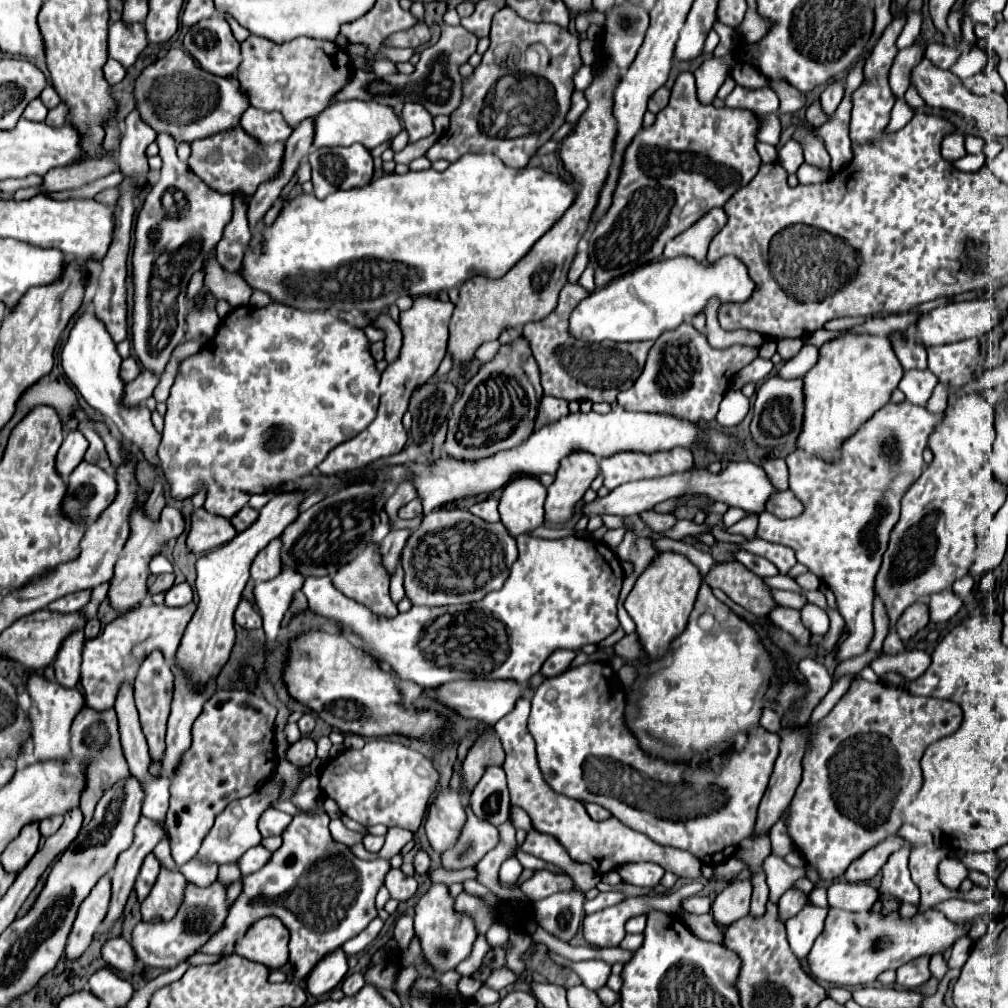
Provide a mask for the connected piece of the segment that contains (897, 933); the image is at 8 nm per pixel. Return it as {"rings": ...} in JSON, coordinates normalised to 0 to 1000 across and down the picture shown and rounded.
{"rings":[[[823,901],[819,909],[819,917],[804,948],[800,948],[802,964],[810,972],[817,972],[825,978],[855,978],[865,976],[869,968],[877,962],[889,962],[895,956],[913,950],[917,946],[931,946],[944,940],[944,937],[958,929],[964,919],[964,913],[956,917],[948,917],[940,913],[931,903],[921,903],[917,907],[909,907],[907,911],[895,913],[891,905],[883,909],[875,909],[873,905],[839,905],[831,901]]]}

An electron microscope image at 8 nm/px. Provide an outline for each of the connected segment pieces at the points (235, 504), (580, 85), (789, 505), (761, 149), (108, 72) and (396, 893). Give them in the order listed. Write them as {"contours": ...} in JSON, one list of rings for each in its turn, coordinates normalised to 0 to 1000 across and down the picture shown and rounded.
{"contours":[[[[216,482],[208,484],[206,494],[202,504],[210,510],[222,512],[222,514],[230,514],[232,510],[236,510],[244,500],[246,500],[248,492],[244,488],[236,488],[236,486],[220,486]]],[[[577,65],[573,69],[573,73],[569,73],[569,83],[571,83],[571,89],[581,89],[587,81],[587,67],[585,65]]],[[[784,486],[774,488],[772,492],[768,492],[768,496],[764,496],[764,500],[760,500],[760,508],[768,510],[770,514],[788,514],[794,512],[796,506],[796,500]]],[[[752,141],[752,153],[756,157],[756,163],[766,163],[772,157],[772,149],[768,145],[758,143],[758,141]]],[[[107,58],[107,62],[103,63],[103,75],[105,75],[105,79],[107,79],[107,83],[109,83],[109,85],[113,85],[113,83],[117,83],[117,81],[121,81],[121,77],[123,77],[123,73],[125,73],[125,69],[123,69],[123,65],[121,65],[119,62],[115,62],[115,60],[111,60],[111,58]]],[[[389,861],[385,867],[383,867],[383,875],[381,879],[385,881],[387,885],[387,891],[399,895],[399,893],[405,893],[407,889],[411,889],[413,885],[413,873],[411,871],[405,871],[399,863],[395,861]]]]}

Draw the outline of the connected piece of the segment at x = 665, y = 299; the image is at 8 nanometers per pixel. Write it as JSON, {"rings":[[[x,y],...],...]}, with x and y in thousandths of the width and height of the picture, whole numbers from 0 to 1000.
{"rings":[[[681,254],[653,258],[581,294],[565,312],[563,325],[569,335],[585,339],[651,337],[655,329],[671,325],[692,310],[698,310],[706,294],[712,294],[714,300],[740,300],[748,286],[750,282],[744,278],[740,264],[728,254],[720,254],[706,264]]]}

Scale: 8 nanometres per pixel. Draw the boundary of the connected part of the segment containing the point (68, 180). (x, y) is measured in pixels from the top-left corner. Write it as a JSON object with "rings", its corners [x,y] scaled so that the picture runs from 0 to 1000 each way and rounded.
{"rings":[[[115,157],[107,159],[93,159],[93,161],[83,161],[79,165],[63,165],[63,167],[54,167],[48,169],[43,175],[40,185],[30,185],[30,187],[22,187],[18,190],[14,190],[14,198],[26,198],[32,196],[36,192],[42,190],[59,190],[67,188],[67,187],[79,187],[87,181],[93,181],[95,177],[101,177],[109,171],[115,171]]]}

